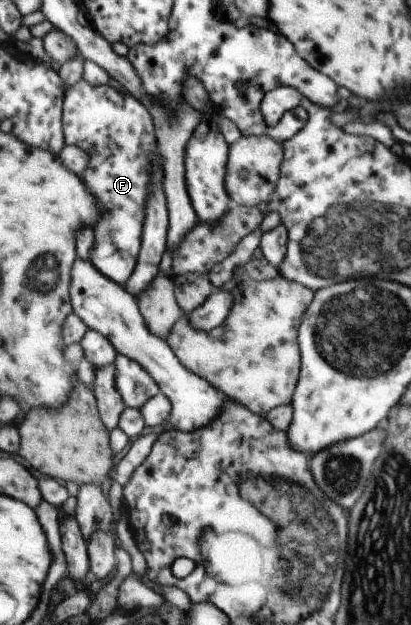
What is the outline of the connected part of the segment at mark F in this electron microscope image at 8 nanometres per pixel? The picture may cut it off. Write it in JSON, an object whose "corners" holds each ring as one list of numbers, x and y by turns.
{"corners":[[83,78,66,92,63,122,66,144,78,146,91,154,89,166,81,177,97,197,103,212,94,228,96,243,90,260,107,278,125,286,134,274,139,253,142,251,142,236,150,195,148,187,152,181,152,157,158,150,154,118,149,109,129,92,120,92,108,85,95,86]]}

